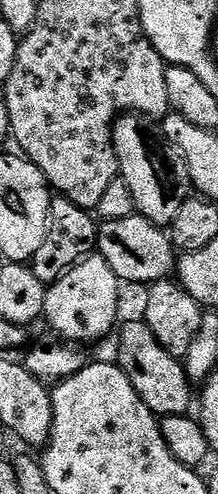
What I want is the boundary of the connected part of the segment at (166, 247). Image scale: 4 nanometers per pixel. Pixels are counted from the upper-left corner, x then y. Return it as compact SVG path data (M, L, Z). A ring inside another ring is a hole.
M138 215L103 221L99 225L97 253L105 259L105 263L109 263L109 267L113 267L120 282L132 281L142 287L170 278L177 269L177 250L171 244L170 236L160 226Z

